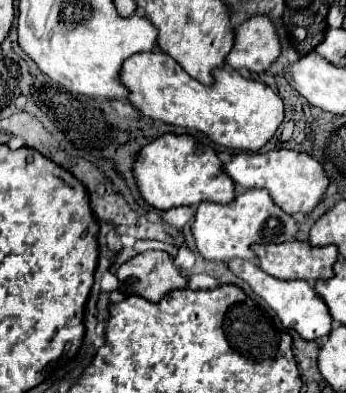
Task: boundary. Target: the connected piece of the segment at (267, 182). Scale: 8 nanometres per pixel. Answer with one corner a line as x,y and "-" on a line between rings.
272,150
272,152
240,152
234,154
230,162
222,164
222,170
232,178
232,182
240,188
264,188
272,194
272,200
286,212
308,214
324,196
328,188
328,178
318,160
308,154
300,154
294,150

